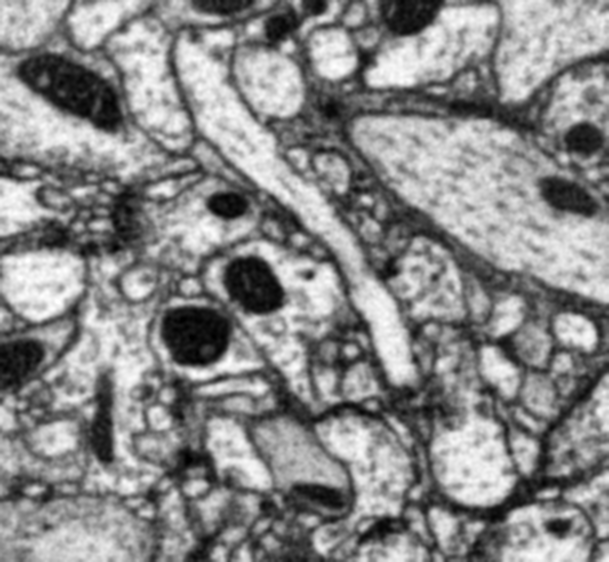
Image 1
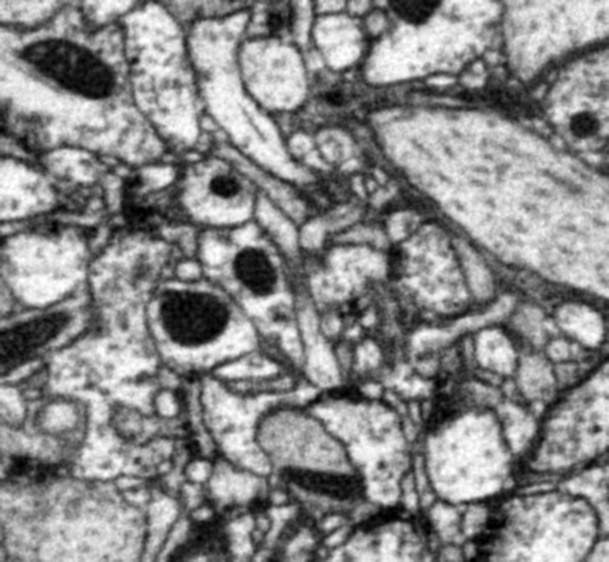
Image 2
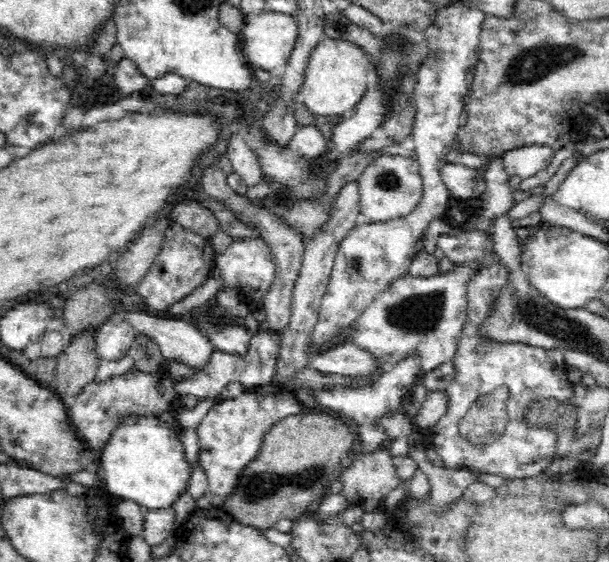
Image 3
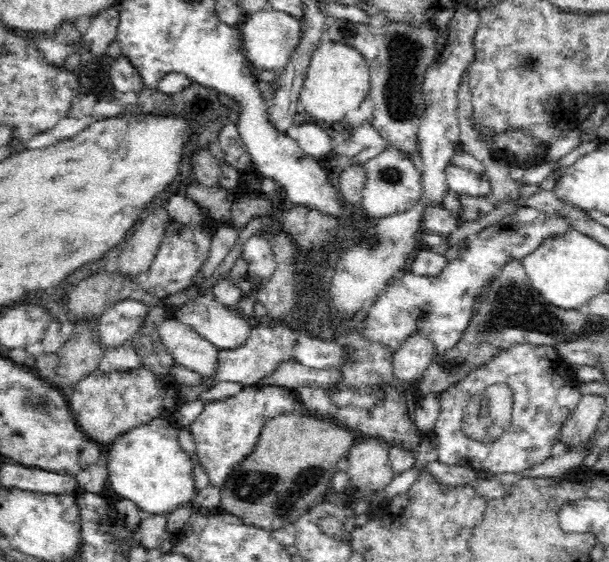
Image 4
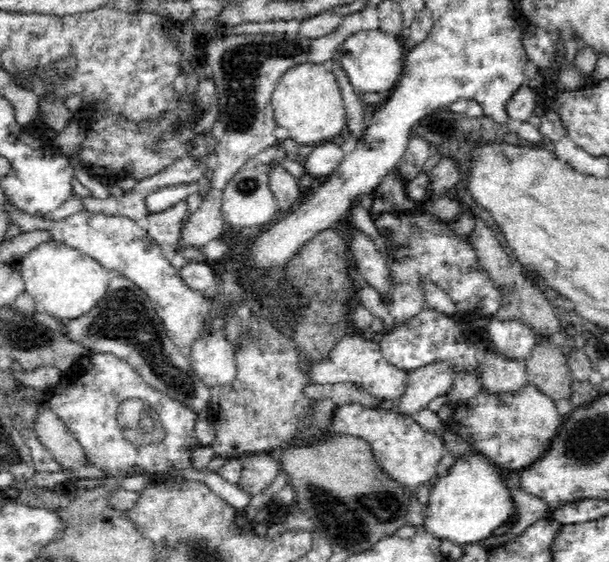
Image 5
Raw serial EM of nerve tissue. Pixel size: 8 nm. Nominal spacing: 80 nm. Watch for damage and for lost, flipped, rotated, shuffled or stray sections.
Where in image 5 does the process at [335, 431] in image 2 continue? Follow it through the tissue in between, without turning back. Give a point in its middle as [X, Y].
[407, 453]

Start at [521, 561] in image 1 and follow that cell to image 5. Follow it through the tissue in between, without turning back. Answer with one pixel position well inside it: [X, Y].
[600, 549]

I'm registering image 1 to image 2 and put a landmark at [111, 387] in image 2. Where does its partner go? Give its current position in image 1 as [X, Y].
[111, 402]

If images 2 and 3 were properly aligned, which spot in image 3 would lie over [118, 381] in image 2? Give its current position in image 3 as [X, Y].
[490, 381]

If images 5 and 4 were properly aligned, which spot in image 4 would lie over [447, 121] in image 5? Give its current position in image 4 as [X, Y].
[194, 96]

